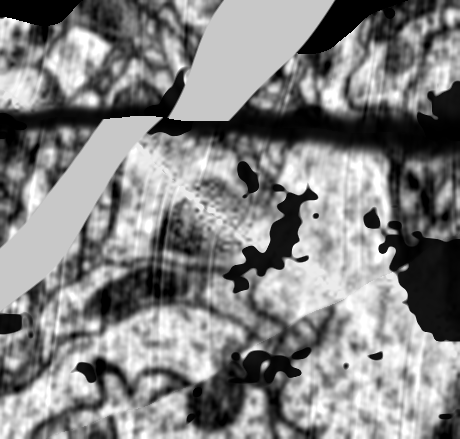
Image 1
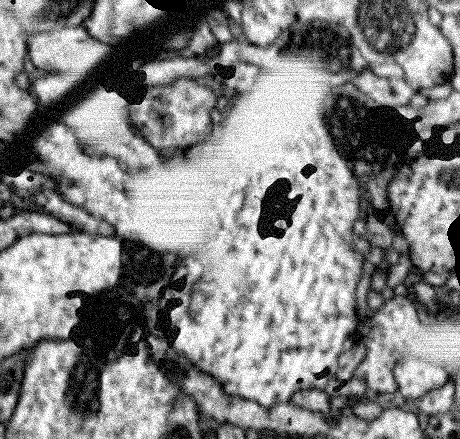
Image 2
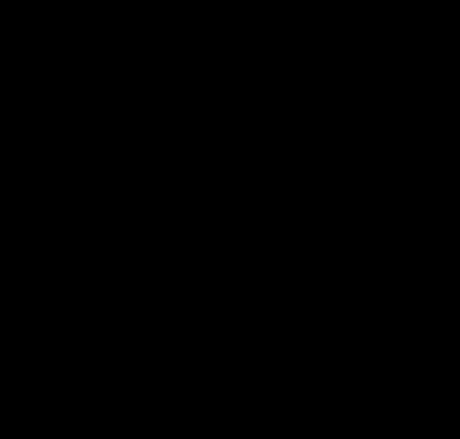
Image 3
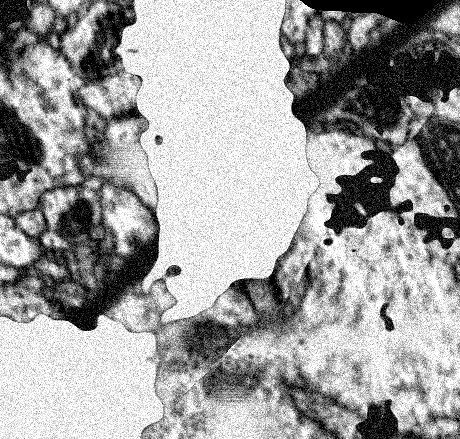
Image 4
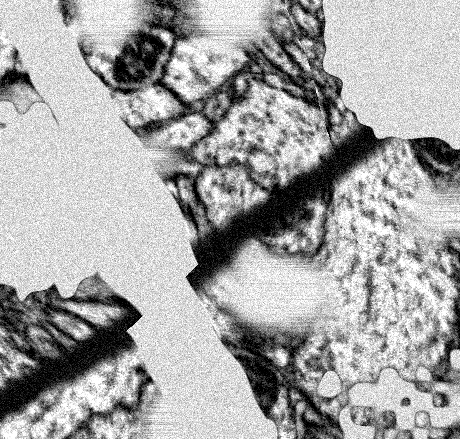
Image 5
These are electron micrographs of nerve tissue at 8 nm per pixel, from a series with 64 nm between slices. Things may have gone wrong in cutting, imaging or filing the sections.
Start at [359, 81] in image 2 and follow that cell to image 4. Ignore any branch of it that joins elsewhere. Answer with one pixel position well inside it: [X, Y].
[459, 106]

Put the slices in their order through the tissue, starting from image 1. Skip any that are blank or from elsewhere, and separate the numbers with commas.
1, 5, 4, 2

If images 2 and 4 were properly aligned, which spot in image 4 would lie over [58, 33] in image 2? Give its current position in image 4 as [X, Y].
[117, 74]

